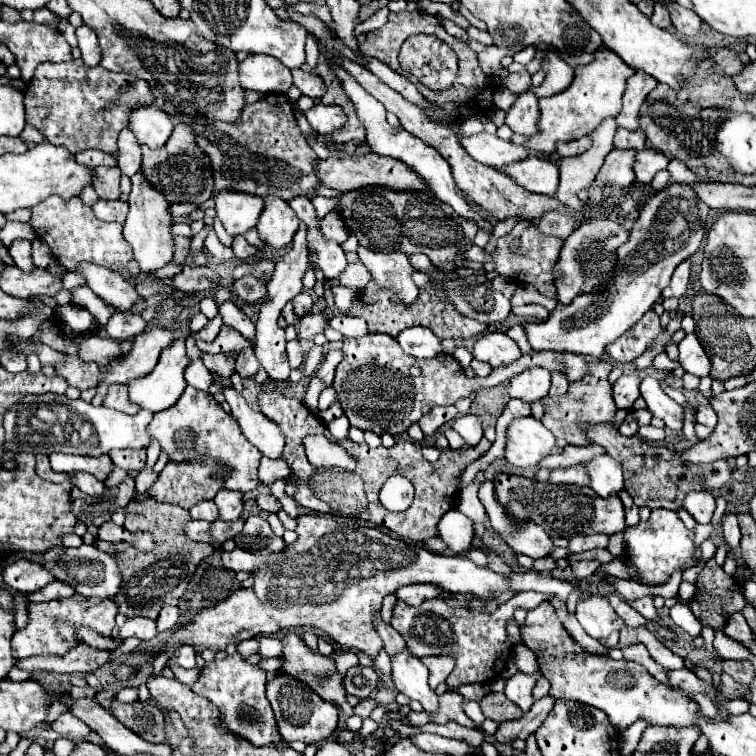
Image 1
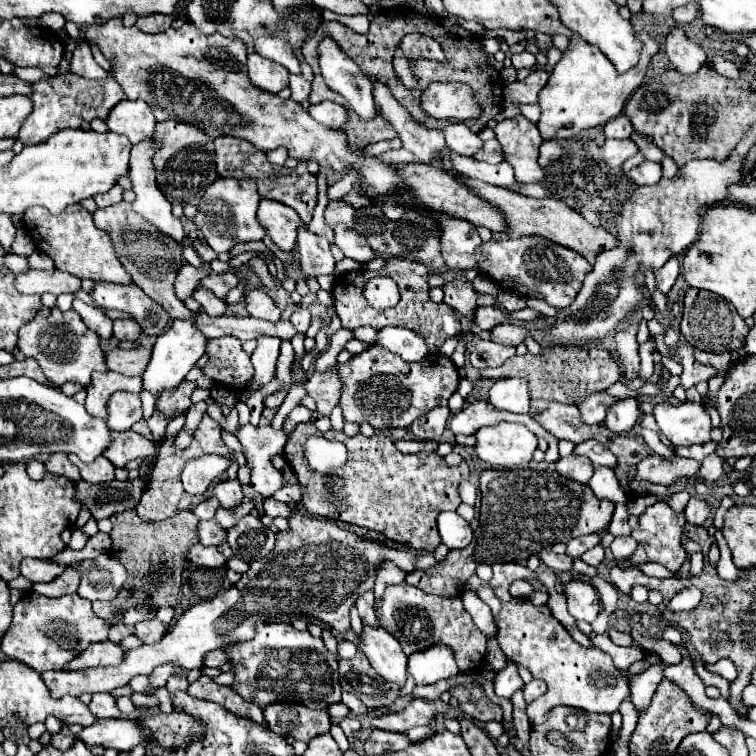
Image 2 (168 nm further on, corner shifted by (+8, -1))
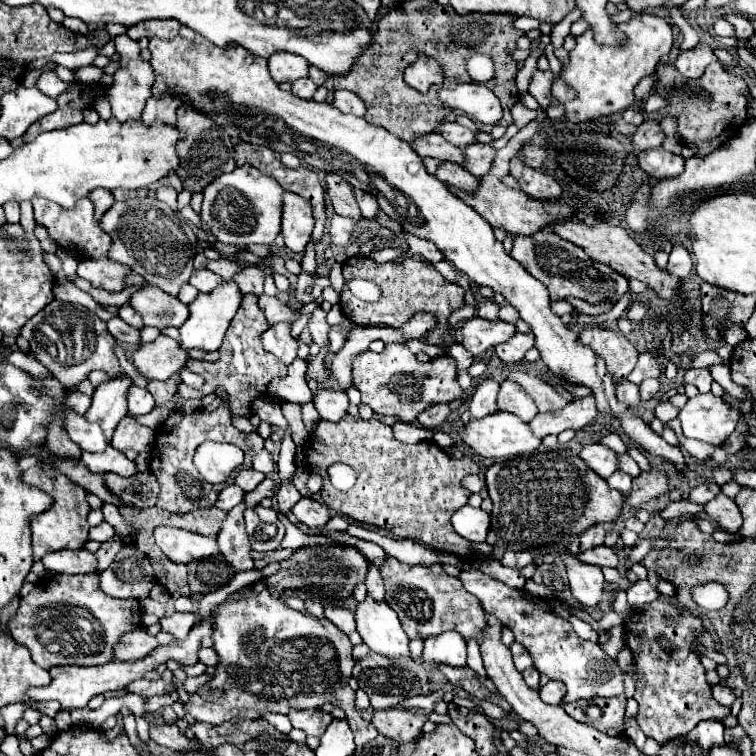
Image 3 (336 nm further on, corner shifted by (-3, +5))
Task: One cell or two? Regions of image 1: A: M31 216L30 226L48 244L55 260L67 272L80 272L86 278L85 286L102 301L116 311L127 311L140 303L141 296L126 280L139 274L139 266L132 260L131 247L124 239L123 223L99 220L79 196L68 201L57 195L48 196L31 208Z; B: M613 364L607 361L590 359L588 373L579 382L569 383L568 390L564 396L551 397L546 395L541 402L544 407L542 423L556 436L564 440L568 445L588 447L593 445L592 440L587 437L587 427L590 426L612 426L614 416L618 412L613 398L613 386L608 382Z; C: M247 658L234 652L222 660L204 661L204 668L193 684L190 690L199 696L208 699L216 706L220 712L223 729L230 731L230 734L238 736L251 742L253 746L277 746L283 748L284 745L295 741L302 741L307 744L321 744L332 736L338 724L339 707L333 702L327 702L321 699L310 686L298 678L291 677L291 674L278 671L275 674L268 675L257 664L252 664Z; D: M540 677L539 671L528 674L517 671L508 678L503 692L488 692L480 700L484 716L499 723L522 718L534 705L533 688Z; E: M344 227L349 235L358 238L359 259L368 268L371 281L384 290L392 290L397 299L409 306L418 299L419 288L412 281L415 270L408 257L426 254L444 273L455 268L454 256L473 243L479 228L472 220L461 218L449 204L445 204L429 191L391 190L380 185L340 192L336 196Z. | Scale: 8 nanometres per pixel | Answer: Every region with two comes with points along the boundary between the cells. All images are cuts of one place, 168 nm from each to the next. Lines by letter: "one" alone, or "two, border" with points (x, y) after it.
A: two, border (75, 270), (82, 262), (87, 261), (115, 270), (125, 279)
B: one
C: two, border (269, 675), (265, 684), (266, 696), (279, 733), (286, 743)
D: two, border (503, 691), (505, 696), (523, 712)
E: two, border (359, 246), (362, 245), (376, 251), (402, 250), (408, 256)

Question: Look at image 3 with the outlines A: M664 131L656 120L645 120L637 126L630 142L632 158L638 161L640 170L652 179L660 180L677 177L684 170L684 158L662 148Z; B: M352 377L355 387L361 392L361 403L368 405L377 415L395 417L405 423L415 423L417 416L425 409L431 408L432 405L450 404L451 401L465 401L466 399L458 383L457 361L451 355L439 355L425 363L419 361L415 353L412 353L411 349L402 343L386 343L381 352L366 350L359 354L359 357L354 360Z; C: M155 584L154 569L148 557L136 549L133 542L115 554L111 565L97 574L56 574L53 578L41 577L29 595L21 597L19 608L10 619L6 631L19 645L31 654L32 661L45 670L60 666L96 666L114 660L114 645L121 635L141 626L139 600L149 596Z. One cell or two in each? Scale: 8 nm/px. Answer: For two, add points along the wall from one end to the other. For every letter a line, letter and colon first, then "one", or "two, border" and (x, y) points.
A: two, border (661, 147), (647, 148), (638, 155), (638, 160)
B: one
C: two, border (99, 574), (98, 586), (104, 592), (111, 596), (131, 597), (138, 600)

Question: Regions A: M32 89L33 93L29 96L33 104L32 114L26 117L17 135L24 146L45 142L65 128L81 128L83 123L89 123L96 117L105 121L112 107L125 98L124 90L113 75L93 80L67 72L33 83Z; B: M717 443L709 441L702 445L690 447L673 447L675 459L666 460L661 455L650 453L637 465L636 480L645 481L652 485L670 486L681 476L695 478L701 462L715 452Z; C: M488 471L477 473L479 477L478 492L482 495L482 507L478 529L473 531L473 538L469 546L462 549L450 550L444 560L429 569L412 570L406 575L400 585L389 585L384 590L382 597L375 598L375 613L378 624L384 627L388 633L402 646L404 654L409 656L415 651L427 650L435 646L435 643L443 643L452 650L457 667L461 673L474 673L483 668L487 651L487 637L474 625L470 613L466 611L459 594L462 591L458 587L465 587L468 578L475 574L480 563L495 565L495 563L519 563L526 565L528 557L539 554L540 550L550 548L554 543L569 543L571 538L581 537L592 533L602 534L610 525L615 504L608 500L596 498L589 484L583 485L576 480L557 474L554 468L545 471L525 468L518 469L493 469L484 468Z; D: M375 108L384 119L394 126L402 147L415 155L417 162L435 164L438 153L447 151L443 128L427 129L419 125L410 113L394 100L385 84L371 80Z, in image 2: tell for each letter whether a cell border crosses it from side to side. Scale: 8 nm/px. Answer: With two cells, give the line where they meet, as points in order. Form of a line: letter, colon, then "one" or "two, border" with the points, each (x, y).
A: one
B: two, border (676, 456), (681, 455), (692, 458), (700, 463)
C: two, border (402, 582), (417, 586), (428, 593), (458, 596)
D: one

